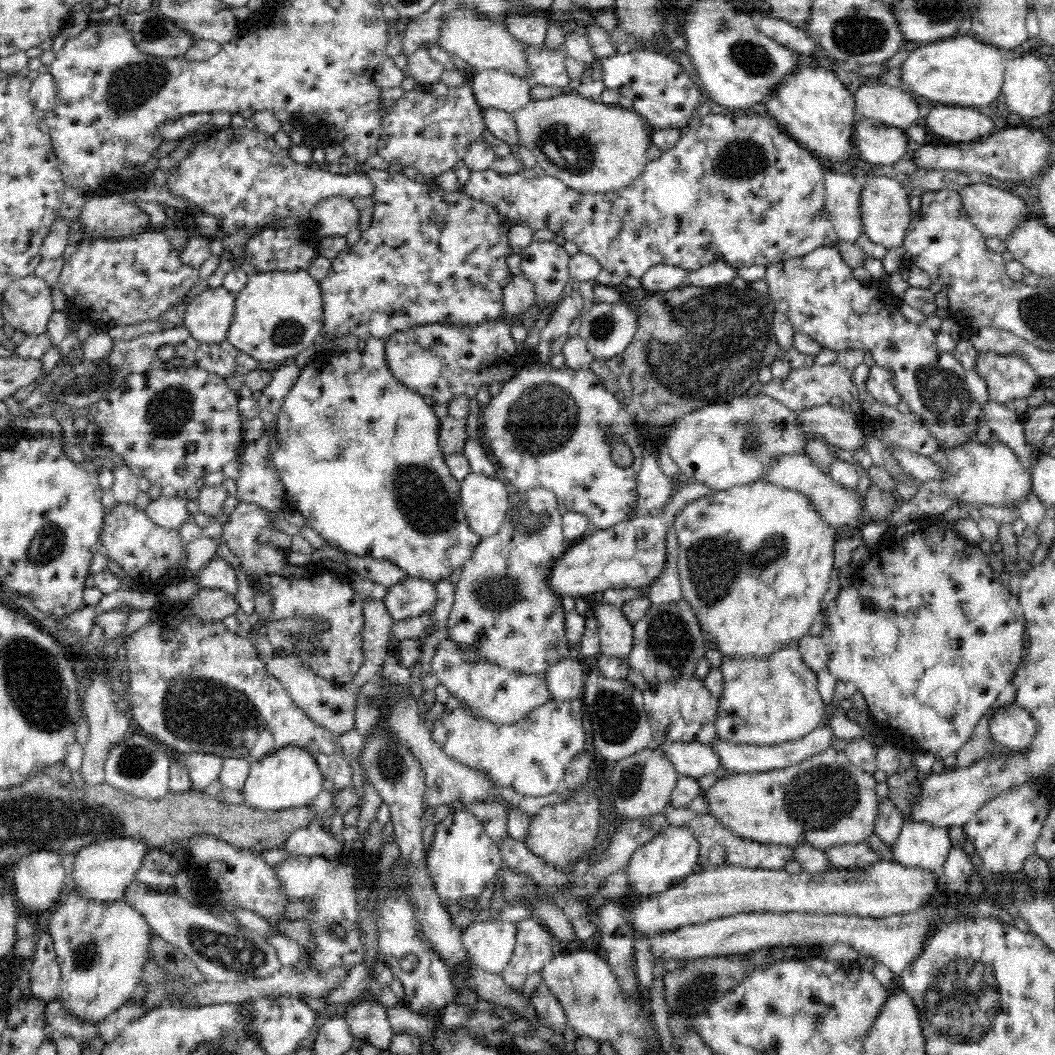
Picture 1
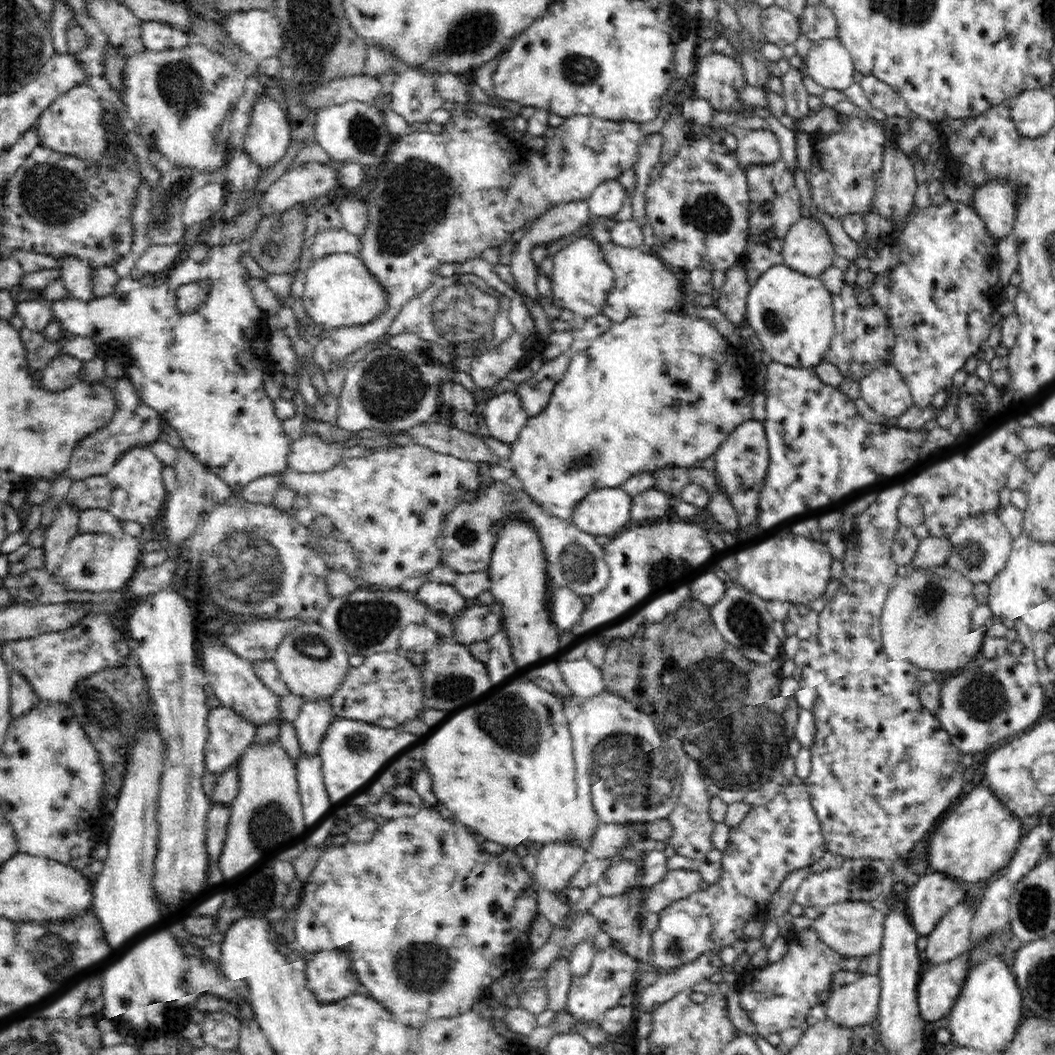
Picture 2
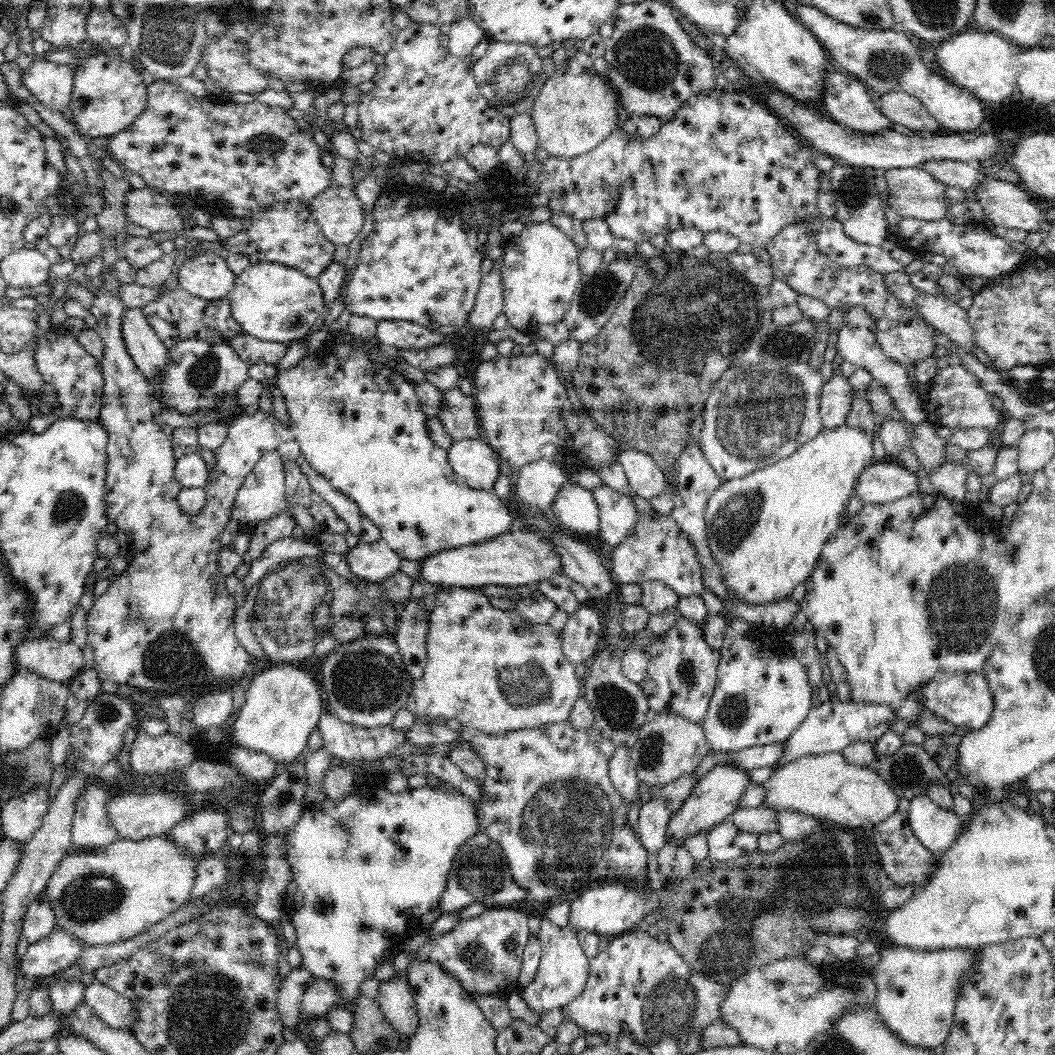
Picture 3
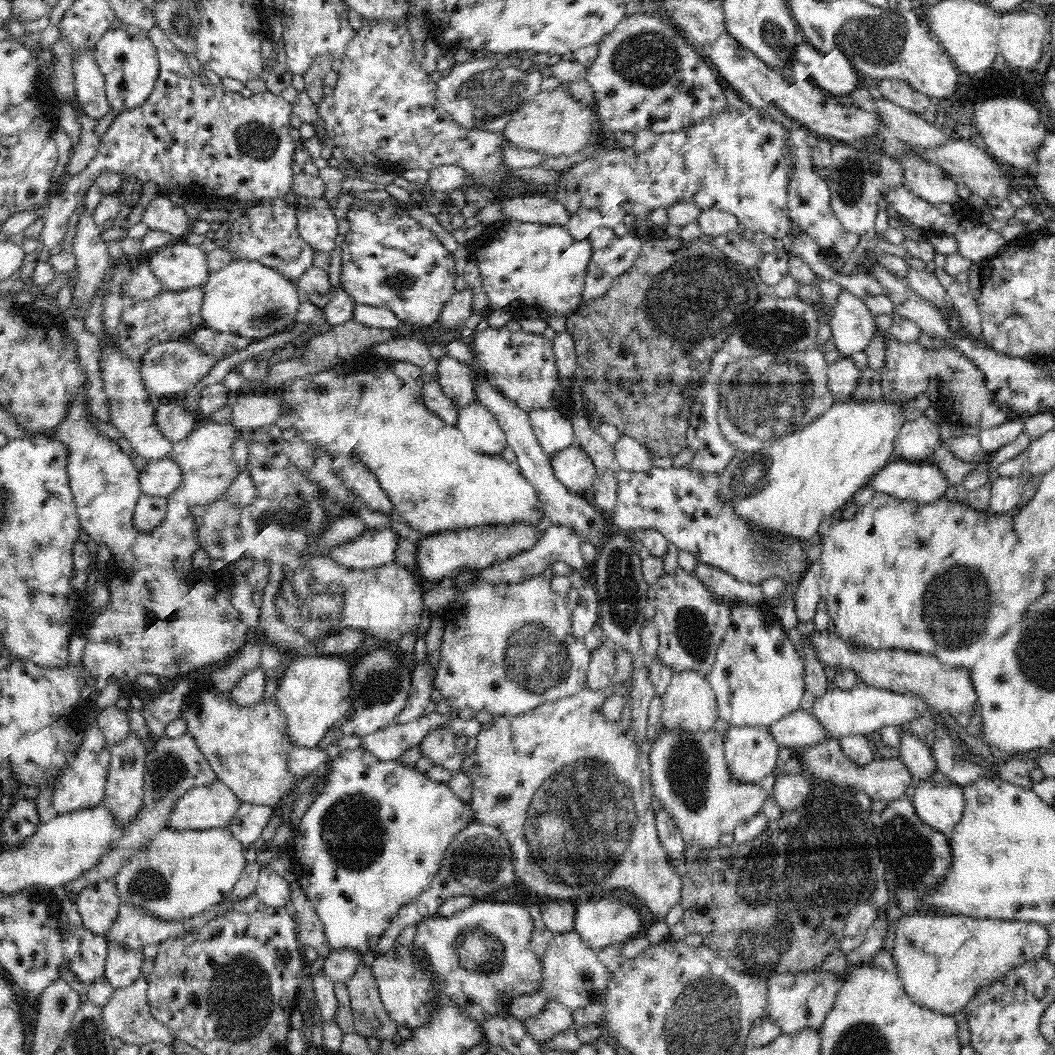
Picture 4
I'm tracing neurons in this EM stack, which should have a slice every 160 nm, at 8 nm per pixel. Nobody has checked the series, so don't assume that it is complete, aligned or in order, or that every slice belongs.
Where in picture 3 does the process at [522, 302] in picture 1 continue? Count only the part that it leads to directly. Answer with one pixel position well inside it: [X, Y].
[489, 303]

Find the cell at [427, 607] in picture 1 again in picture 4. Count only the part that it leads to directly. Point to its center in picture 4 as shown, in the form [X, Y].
[375, 548]

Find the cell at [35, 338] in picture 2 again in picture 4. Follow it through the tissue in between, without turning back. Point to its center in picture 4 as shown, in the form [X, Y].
[370, 1019]

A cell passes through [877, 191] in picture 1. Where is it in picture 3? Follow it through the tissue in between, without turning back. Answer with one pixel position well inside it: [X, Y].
[920, 197]

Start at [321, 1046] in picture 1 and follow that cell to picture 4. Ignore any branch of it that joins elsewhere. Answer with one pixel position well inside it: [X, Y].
[368, 845]

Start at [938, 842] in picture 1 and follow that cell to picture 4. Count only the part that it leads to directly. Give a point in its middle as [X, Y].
[939, 806]

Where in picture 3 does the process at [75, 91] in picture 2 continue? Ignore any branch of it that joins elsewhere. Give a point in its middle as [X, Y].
[117, 1013]

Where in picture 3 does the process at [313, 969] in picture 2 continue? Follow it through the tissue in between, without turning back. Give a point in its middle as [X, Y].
[968, 704]

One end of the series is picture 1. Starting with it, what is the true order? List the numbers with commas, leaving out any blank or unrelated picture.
1, 2, 3, 4

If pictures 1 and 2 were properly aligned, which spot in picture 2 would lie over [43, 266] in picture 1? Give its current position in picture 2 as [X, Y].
[851, 89]

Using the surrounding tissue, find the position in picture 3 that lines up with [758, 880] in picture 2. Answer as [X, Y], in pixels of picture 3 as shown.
[861, 290]

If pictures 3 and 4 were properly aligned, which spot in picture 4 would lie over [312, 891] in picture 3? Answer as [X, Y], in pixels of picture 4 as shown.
[321, 891]

